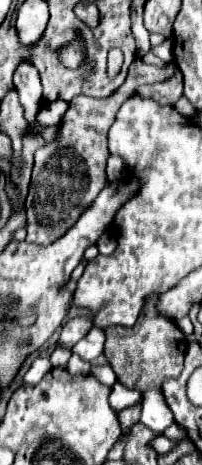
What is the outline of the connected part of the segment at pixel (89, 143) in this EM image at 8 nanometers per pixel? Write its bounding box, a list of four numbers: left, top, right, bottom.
[27,58,175,244]

